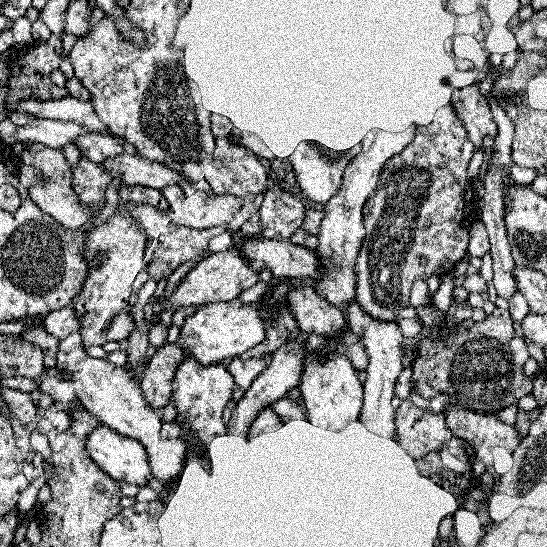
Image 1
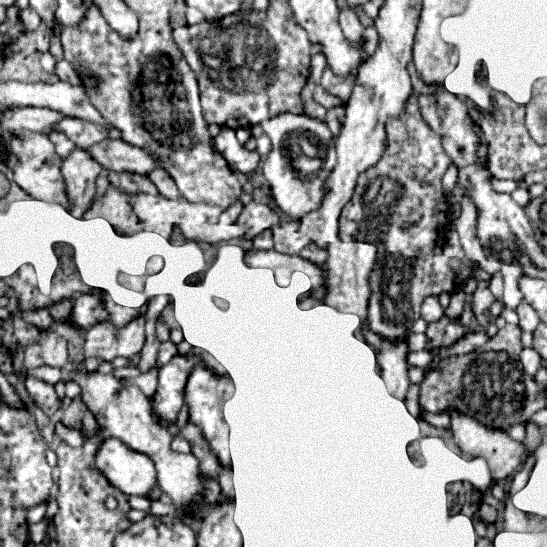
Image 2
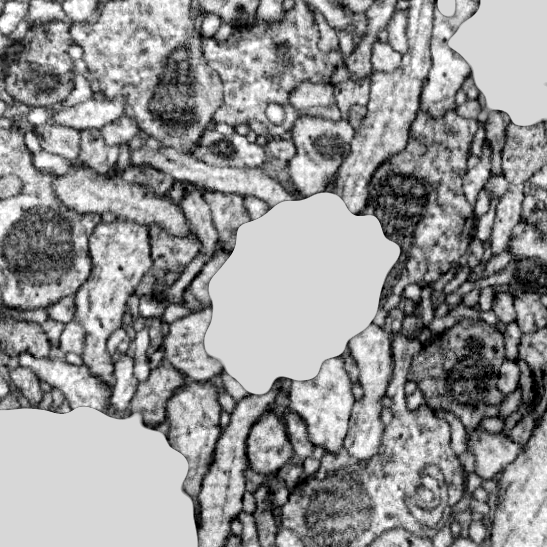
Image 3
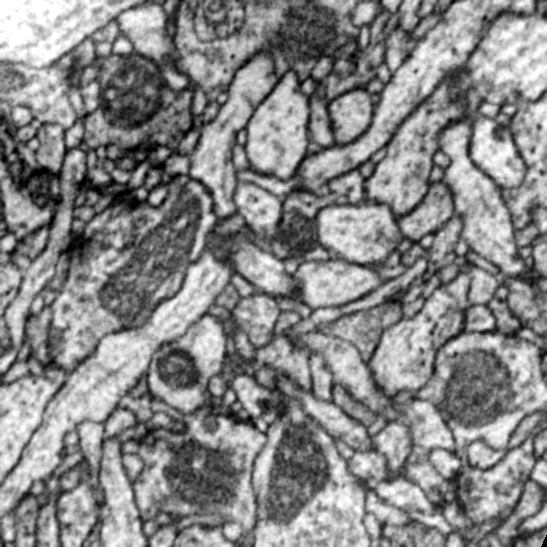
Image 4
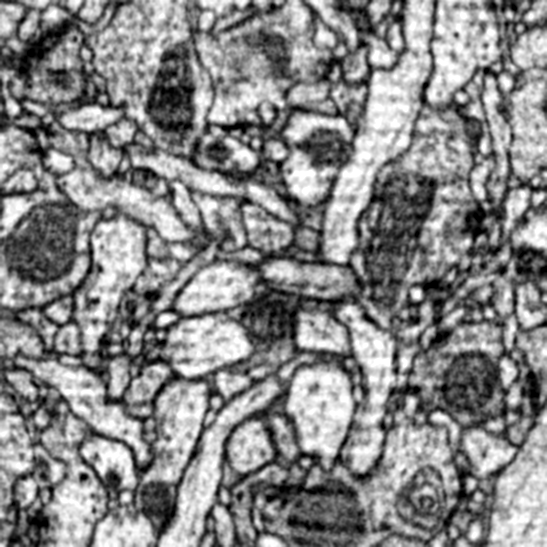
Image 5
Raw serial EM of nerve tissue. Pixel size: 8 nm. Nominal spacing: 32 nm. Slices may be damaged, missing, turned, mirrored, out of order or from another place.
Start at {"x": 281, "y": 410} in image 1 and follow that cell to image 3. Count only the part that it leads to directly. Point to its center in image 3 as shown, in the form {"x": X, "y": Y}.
{"x": 297, "y": 430}

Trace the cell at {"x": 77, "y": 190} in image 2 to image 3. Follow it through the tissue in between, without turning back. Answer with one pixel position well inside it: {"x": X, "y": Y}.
{"x": 94, "y": 152}

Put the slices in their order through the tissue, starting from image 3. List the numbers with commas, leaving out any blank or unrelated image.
3, 5, 4, 1, 2

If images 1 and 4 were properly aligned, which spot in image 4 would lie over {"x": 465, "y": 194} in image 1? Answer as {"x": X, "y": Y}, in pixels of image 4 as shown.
{"x": 78, "y": 264}

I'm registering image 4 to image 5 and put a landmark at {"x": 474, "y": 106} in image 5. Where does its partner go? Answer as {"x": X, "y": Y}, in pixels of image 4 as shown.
{"x": 27, "y": 352}

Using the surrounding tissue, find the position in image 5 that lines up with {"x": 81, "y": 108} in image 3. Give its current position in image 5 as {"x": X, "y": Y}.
{"x": 91, "y": 109}

